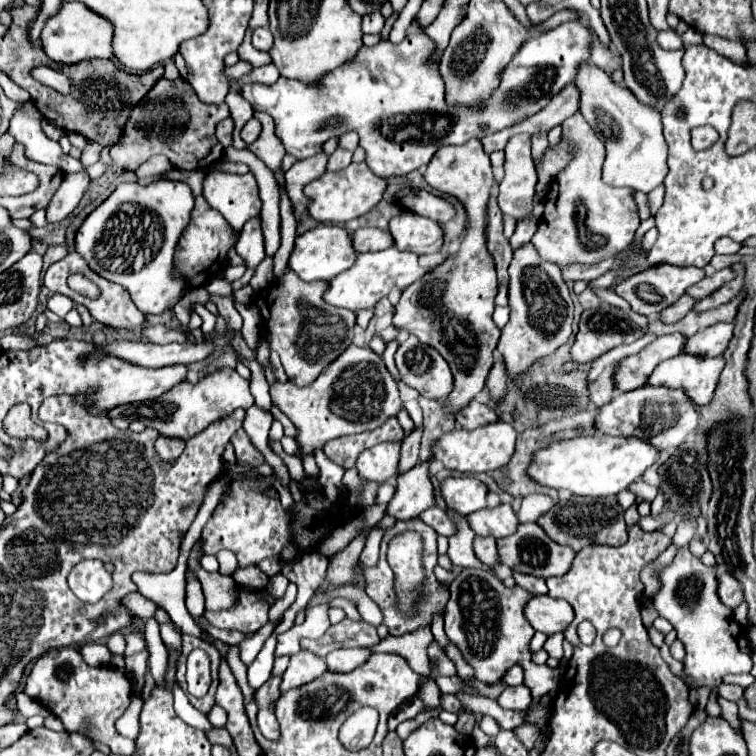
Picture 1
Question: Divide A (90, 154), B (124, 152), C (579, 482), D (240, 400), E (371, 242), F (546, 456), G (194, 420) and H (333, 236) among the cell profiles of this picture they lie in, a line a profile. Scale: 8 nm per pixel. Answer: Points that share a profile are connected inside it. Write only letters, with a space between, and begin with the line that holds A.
A
B
C F
D G
E
H

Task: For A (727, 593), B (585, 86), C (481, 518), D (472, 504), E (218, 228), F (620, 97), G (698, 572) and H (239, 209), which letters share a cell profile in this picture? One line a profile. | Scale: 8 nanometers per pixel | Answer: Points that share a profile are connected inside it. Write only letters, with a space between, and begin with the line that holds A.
A
B F
C
D
E
G
H

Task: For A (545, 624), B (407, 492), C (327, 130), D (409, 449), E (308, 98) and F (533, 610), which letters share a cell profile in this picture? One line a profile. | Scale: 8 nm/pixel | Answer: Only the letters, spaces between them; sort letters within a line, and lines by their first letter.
A F
B
C E
D

